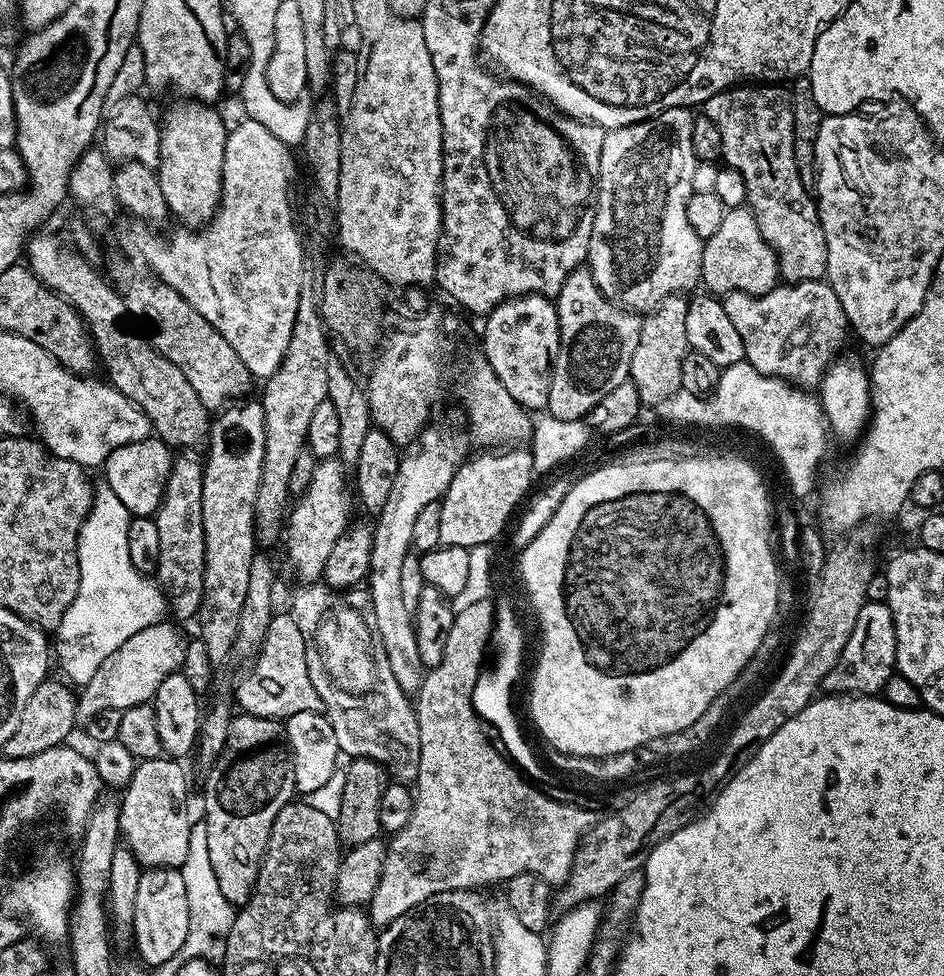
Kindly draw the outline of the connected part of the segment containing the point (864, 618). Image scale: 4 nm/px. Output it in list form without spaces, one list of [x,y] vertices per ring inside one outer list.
[[[865,602],[862,610],[858,610],[858,622],[854,622],[854,630],[850,634],[850,642],[842,650],[842,658],[826,674],[822,685],[828,694],[845,696],[876,696],[883,693],[886,682],[896,667],[896,635],[894,634],[894,618],[887,603],[872,604]]]

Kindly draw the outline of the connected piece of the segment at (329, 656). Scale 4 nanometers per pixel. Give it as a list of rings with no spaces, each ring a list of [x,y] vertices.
[[[308,582],[292,596],[290,615],[296,619],[298,630],[302,630],[306,670],[314,690],[318,690],[323,711],[334,730],[341,753],[347,756],[365,756],[365,761],[385,764],[400,782],[415,781],[420,761],[420,739],[418,730],[421,721],[416,721],[416,712],[412,709],[409,693],[398,686],[394,670],[390,670],[390,658],[382,638],[372,623],[369,613],[347,600],[343,591],[328,587],[323,582]]]

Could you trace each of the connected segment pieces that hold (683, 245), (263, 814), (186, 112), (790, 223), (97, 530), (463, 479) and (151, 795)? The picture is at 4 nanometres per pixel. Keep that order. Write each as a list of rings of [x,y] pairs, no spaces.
[[[667,108],[649,120],[614,128],[604,134],[596,213],[586,267],[605,298],[630,312],[647,314],[666,297],[687,293],[687,288],[701,283],[704,241],[694,234],[686,218],[686,202],[693,194],[694,170],[698,163],[691,146],[693,117],[689,109]]]
[[[233,715],[229,723],[229,736],[226,738],[225,748],[215,763],[207,769],[207,772],[208,777],[204,780],[204,816],[202,816],[202,822],[206,826],[206,846],[210,850],[210,866],[214,866],[215,877],[218,878],[219,888],[221,888],[227,902],[239,906],[248,903],[252,887],[260,873],[260,862],[264,859],[264,851],[270,838],[270,826],[274,826],[274,818],[278,818],[278,810],[282,810],[282,806],[293,803],[294,797],[297,795],[296,779],[292,773],[292,753],[286,739],[285,725],[279,719],[271,716]]]
[[[176,98],[176,101],[164,112],[164,120],[159,125],[160,129],[160,162],[158,175],[164,201],[169,213],[180,219],[181,225],[193,230],[205,225],[212,219],[220,204],[220,179],[222,178],[222,162],[226,150],[226,138],[229,125],[215,112],[213,105],[191,98]]]
[[[744,82],[739,86],[723,88],[718,94],[705,100],[703,115],[717,124],[721,131],[721,157],[723,163],[742,174],[747,196],[747,207],[751,208],[762,230],[762,238],[776,252],[780,267],[780,280],[797,284],[807,280],[824,280],[826,266],[826,238],[820,225],[820,211],[816,208],[813,193],[809,191],[798,174],[794,162],[794,114],[792,97],[783,87],[772,82]]]
[[[106,486],[95,489],[92,509],[82,522],[78,538],[78,594],[74,602],[70,602],[54,633],[55,659],[56,656],[60,659],[63,675],[76,686],[88,684],[90,678],[94,678],[94,670],[98,670],[98,666],[102,666],[102,662],[106,662],[106,658],[126,642],[126,638],[138,634],[138,630],[146,630],[146,626],[161,623],[166,616],[163,591],[145,573],[136,569],[130,558],[129,519],[130,513],[126,506],[122,506],[114,490]]]
[[[512,446],[507,450],[484,450],[460,465],[450,486],[444,492],[442,506],[443,546],[462,546],[471,549],[480,544],[491,545],[504,532],[512,511],[528,492],[534,473],[532,454],[527,447]]]
[[[161,758],[158,760],[141,760],[137,763],[133,776],[130,778],[127,787],[123,789],[124,798],[119,801],[120,805],[120,835],[123,843],[134,854],[134,858],[138,860],[144,868],[180,868],[182,863],[186,861],[186,854],[189,853],[190,845],[190,830],[193,826],[193,821],[188,820],[188,804],[184,799],[188,796],[188,776],[184,773],[184,768],[179,759],[176,758]]]

